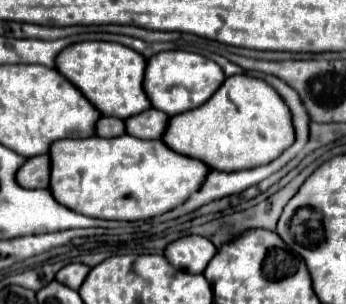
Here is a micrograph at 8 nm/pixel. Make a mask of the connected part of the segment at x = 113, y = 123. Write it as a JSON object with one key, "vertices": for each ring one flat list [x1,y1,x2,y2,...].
{"vertices":[[98,118,98,124,96,124,96,136,102,136,102,138,114,138,114,136,122,136,126,130,124,130,124,122,120,118]]}

